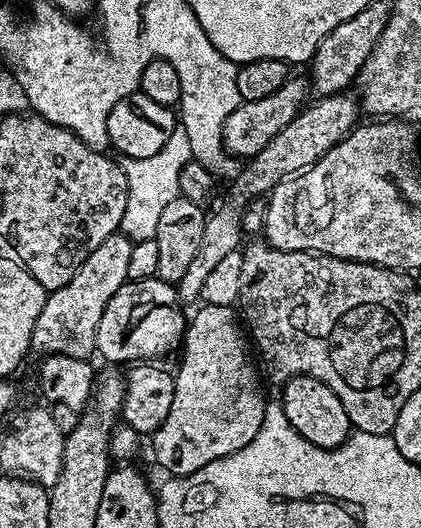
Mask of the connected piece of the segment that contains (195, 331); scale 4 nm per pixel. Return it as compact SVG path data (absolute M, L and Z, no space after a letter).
M202 304L201 310L198 311L194 317L188 318L185 326L185 335L183 338L184 348L189 348L189 357L185 357L181 361L181 366L175 369L175 376L173 382L175 383L175 403L171 403L171 415L167 415L167 419L163 419L163 423L151 434L151 441L153 441L153 457L166 469L166 474L175 477L186 477L195 471L199 471L199 467L207 467L207 463L211 463L215 459L223 459L230 457L235 451L239 451L243 447L247 447L247 443L251 443L251 439L255 439L255 435L259 435L259 427L263 423L263 415L265 414L265 407L267 398L261 394L261 385L257 382L257 373L259 377L259 369L249 362L249 353L245 350L245 341L247 345L247 333L243 328L242 322L233 318L235 313L234 306L231 305L207 305Z

